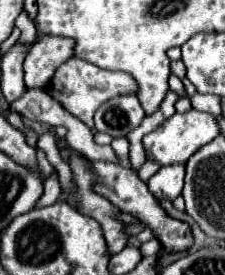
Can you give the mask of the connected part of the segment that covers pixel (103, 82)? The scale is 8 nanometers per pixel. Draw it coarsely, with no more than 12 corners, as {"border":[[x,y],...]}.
{"border":[[69,59],[47,91],[93,127],[101,103],[137,95],[129,73]]}

